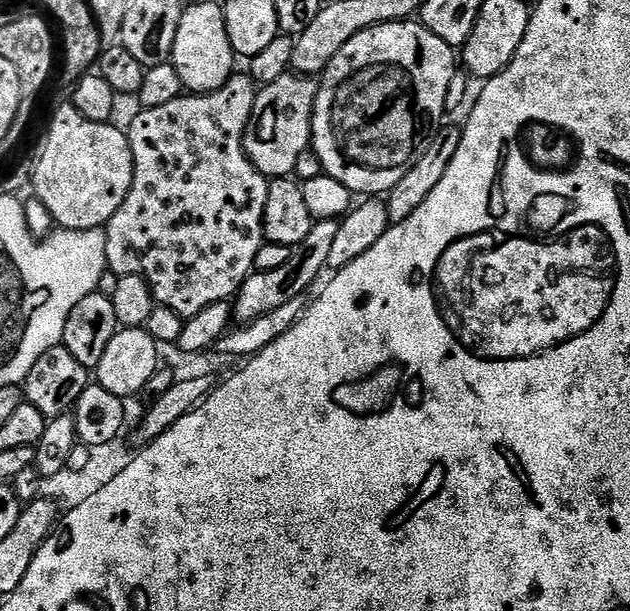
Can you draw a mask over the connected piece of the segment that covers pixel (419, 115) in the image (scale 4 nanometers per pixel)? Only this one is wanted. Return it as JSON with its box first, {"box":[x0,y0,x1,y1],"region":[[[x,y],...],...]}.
{"box":[310,19,458,198],"region":[[[415,19],[386,22],[354,34],[354,38],[350,38],[350,42],[346,42],[346,46],[342,46],[342,50],[338,50],[338,54],[334,54],[334,58],[328,63],[328,67],[324,69],[318,80],[316,101],[312,111],[312,142],[310,148],[320,159],[323,175],[338,178],[338,182],[342,182],[342,186],[346,186],[353,194],[360,195],[361,192],[361,197],[364,198],[379,197],[381,194],[386,194],[394,186],[398,186],[398,182],[402,182],[402,178],[406,178],[409,170],[418,163],[429,140],[437,131],[438,123],[436,124],[436,119],[445,115],[446,90],[450,90],[450,82],[456,75],[458,75],[457,49],[451,48],[446,42],[442,42],[442,38],[438,38],[438,34],[430,34],[430,30],[426,30],[426,26]]]}

